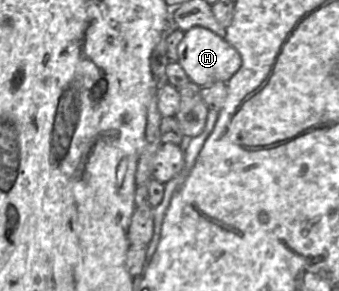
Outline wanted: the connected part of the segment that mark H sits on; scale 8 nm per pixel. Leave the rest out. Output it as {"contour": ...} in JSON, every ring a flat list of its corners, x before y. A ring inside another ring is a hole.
{"contour":[[196,26,185,32,177,47,177,63,183,68,189,80,199,87,216,82,228,82,241,66,241,56,225,38,211,30]]}

